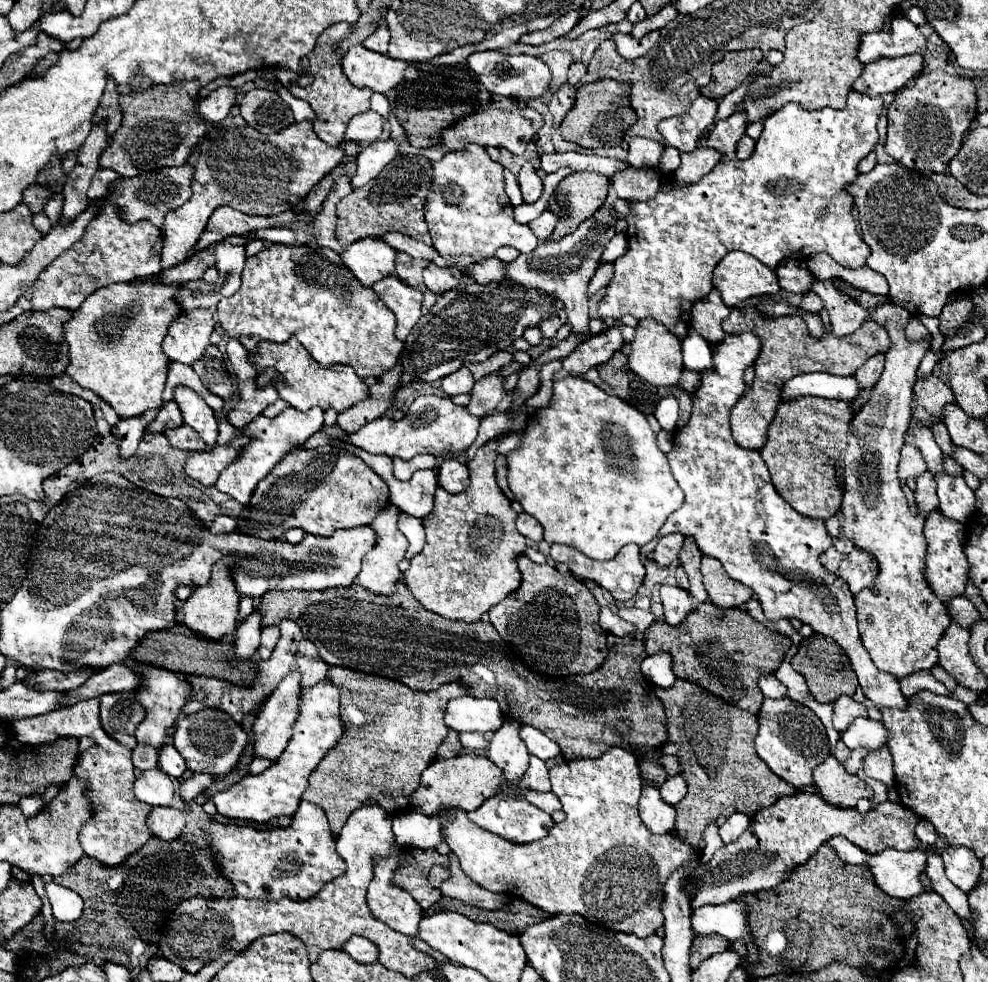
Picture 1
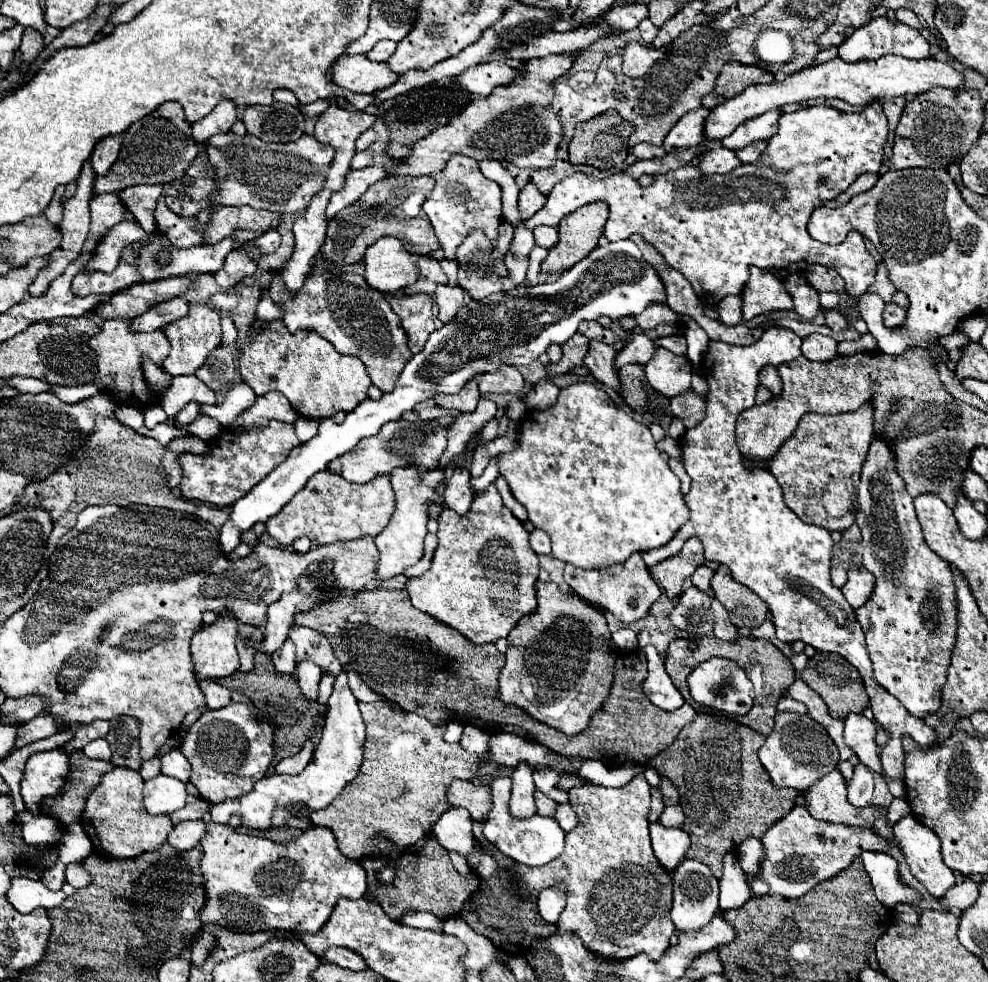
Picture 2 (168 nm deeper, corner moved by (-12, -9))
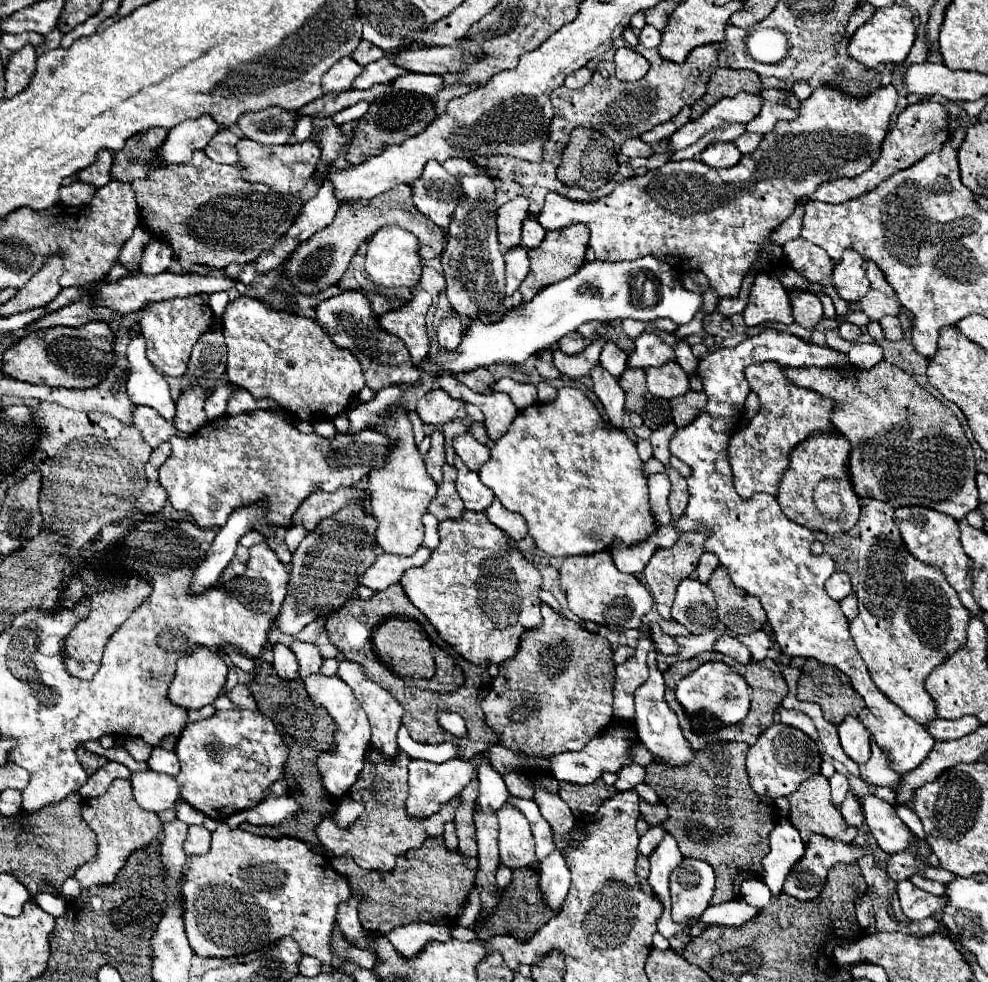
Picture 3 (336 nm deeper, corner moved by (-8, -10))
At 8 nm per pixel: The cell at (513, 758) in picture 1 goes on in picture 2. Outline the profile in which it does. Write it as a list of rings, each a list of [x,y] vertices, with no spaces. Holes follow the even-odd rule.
[[[519,764],[511,774],[513,790],[511,790],[511,800],[509,800],[509,812],[517,820],[531,818],[537,812],[535,800],[533,800],[535,784],[531,776],[533,776],[533,768],[527,764]]]

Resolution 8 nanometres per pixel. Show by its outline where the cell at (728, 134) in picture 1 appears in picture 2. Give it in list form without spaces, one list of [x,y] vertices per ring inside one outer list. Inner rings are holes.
[[[771,110],[771,112],[765,112],[763,116],[747,120],[733,134],[723,138],[721,144],[729,150],[741,150],[743,146],[747,146],[755,140],[769,140],[779,130],[777,120],[779,120],[781,114],[783,114],[781,110]]]

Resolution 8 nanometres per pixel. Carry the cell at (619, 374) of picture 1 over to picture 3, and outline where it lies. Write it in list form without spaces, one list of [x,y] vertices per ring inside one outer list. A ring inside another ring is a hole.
[[[627,367],[623,371],[623,375],[619,377],[619,385],[623,387],[623,391],[627,395],[625,409],[633,411],[633,413],[639,413],[643,423],[649,429],[657,429],[657,427],[663,427],[663,425],[671,423],[669,401],[657,399],[645,387],[645,369]]]

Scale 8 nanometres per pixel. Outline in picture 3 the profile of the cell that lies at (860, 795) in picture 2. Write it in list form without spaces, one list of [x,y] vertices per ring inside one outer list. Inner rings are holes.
[[[847,791],[845,799],[841,803],[841,815],[845,817],[845,821],[849,825],[861,827],[863,825],[863,811],[861,811],[861,805],[857,801],[859,801],[859,797],[853,791]]]

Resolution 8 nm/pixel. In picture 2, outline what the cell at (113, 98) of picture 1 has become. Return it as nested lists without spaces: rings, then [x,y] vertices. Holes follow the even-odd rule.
[[[117,134],[117,136],[107,136],[107,138],[103,138],[103,140],[95,146],[93,156],[91,156],[91,166],[93,166],[93,172],[95,172],[97,176],[103,176],[103,174],[109,172],[111,164],[117,160],[121,142],[123,142],[123,134]]]

